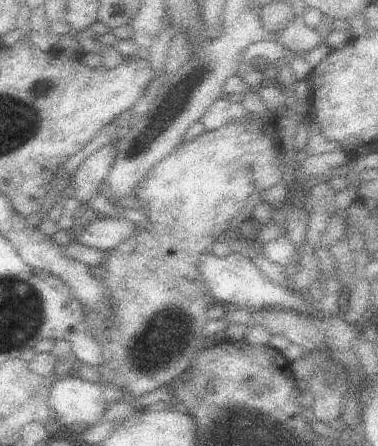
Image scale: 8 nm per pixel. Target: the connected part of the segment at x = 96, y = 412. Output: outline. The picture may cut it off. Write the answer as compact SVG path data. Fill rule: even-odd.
M79 375L58 377L48 393L50 409L58 413L64 427L72 423L86 423L94 425L106 411L109 401L102 395L98 385Z

